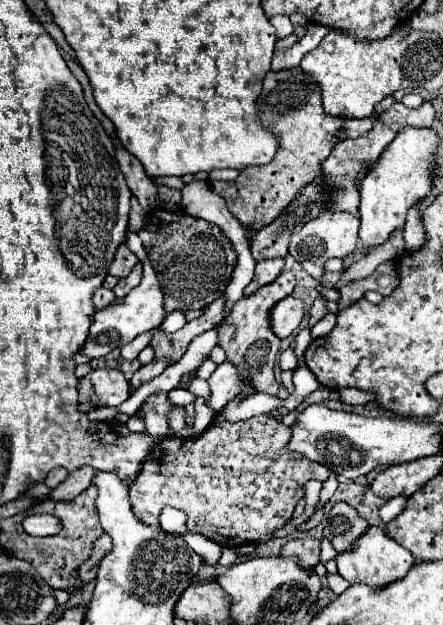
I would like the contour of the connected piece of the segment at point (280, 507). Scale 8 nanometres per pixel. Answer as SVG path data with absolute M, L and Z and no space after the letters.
M223 410L217 412L215 420L209 424L209 428L195 436L195 438L177 438L177 436L165 436L161 438L149 452L149 458L145 458L141 474L129 488L131 506L135 516L149 524L151 528L161 528L159 514L165 506L173 506L187 516L187 530L201 534L225 548L239 548L245 542L269 542L273 538L273 532L283 528L297 506L297 502L303 498L303 488L309 480L327 480L329 468L321 464L303 462L305 458L301 454L289 454L285 452L285 446L289 442L289 428L273 418L271 414L259 414L247 420L229 422L223 416Z

